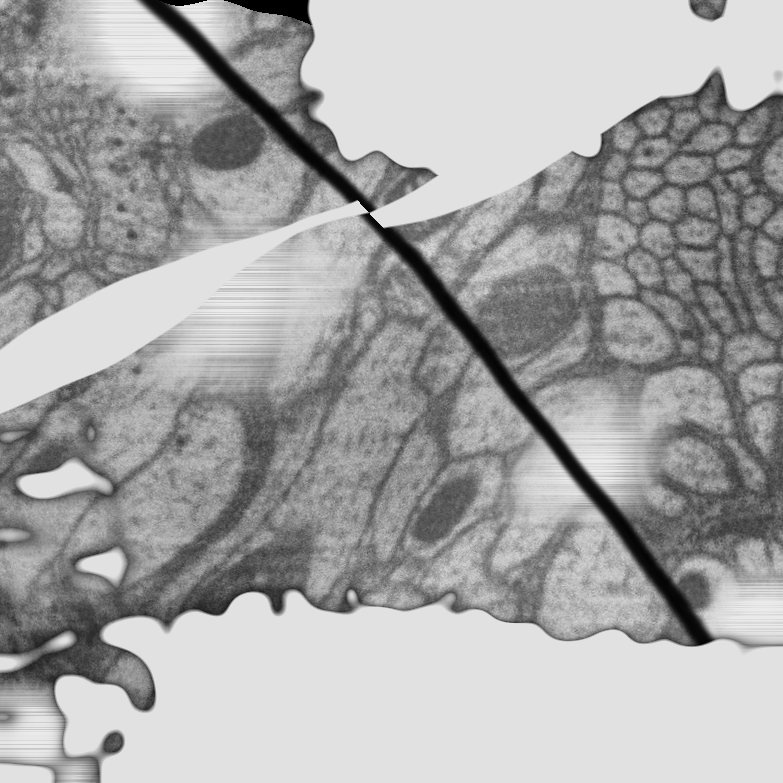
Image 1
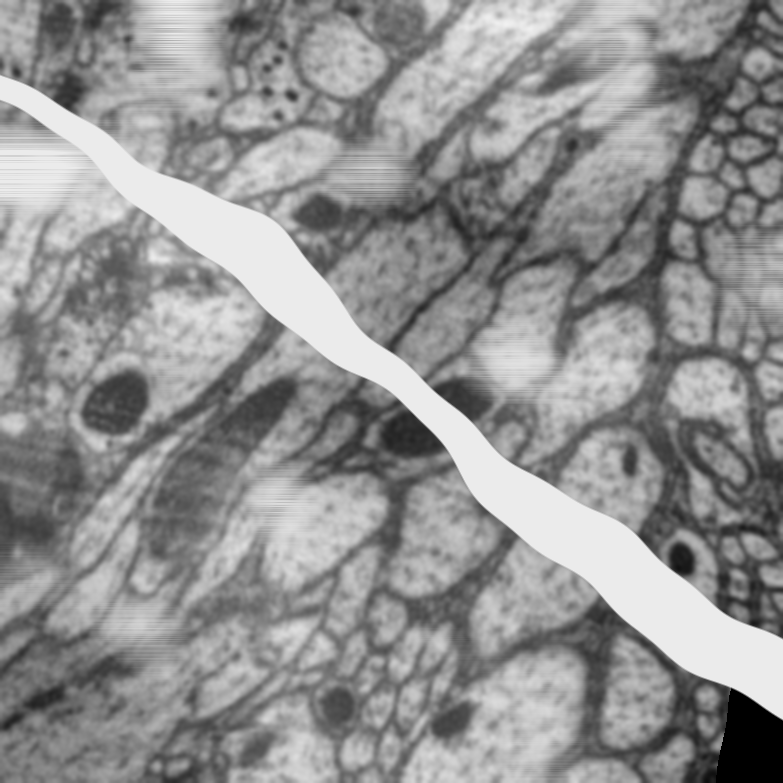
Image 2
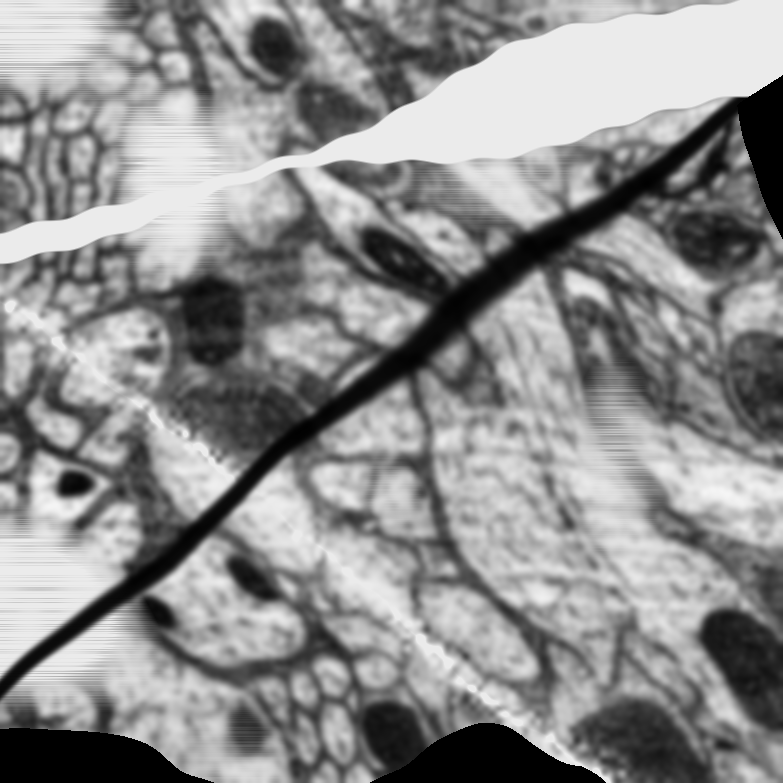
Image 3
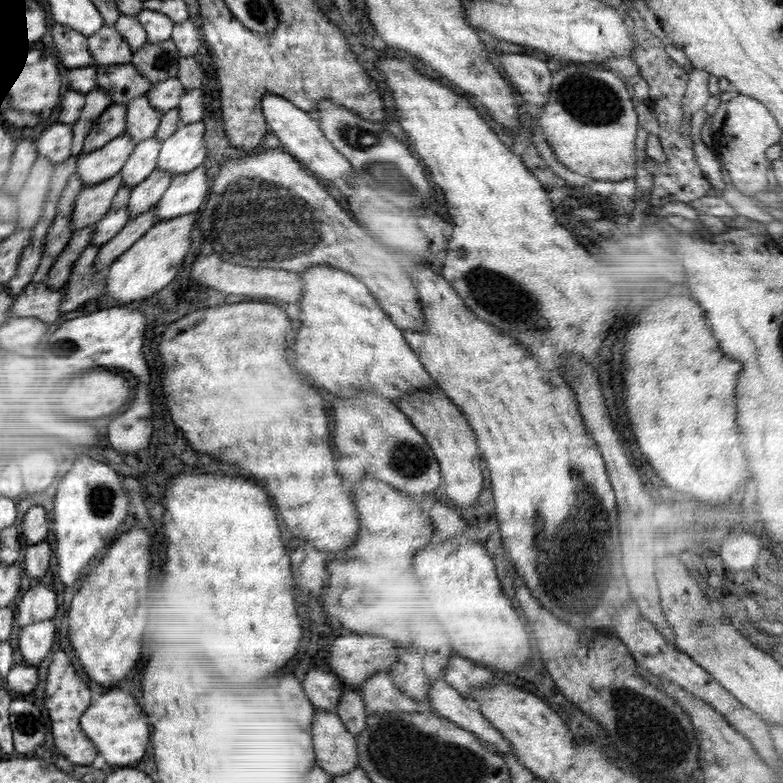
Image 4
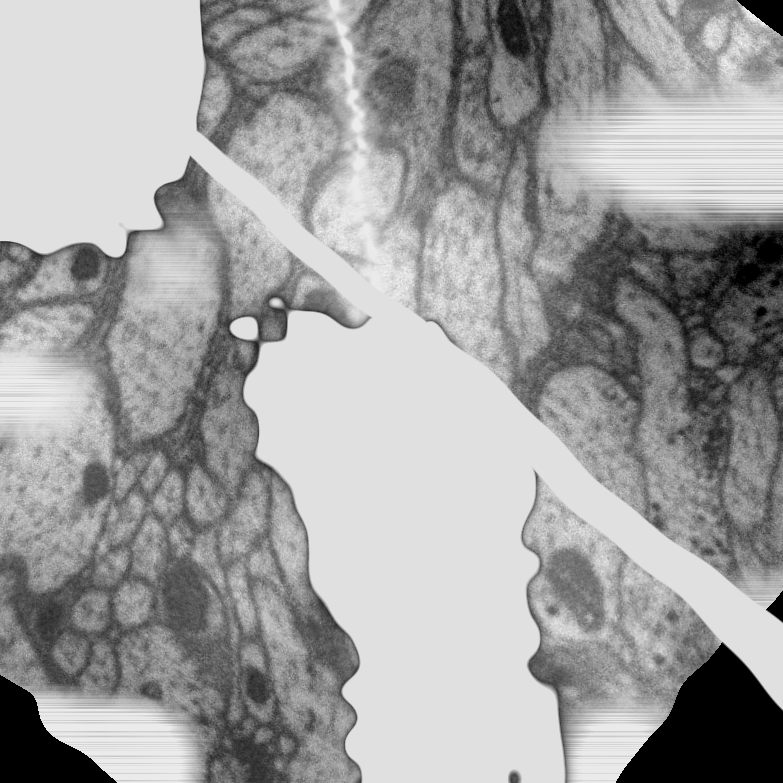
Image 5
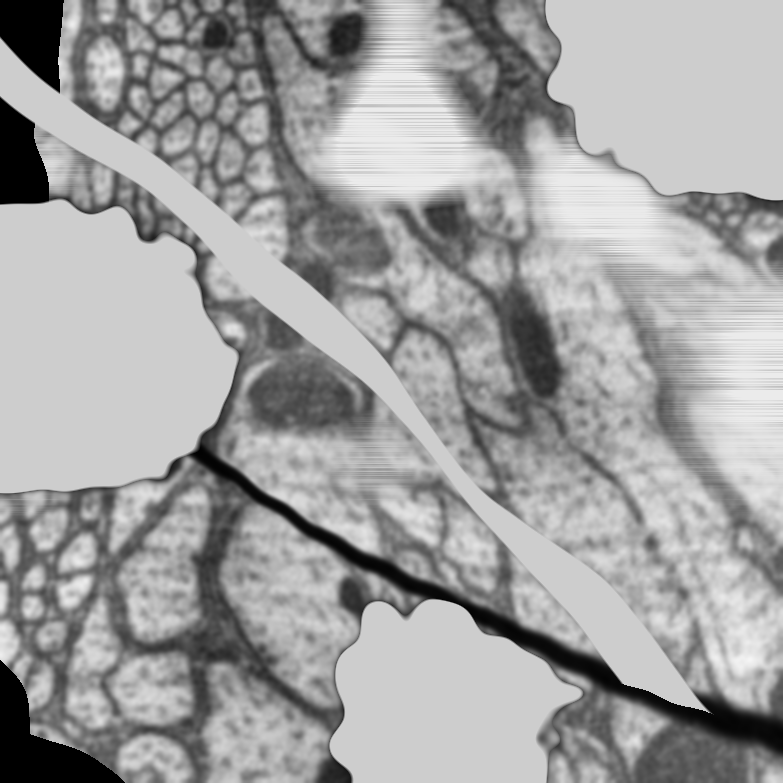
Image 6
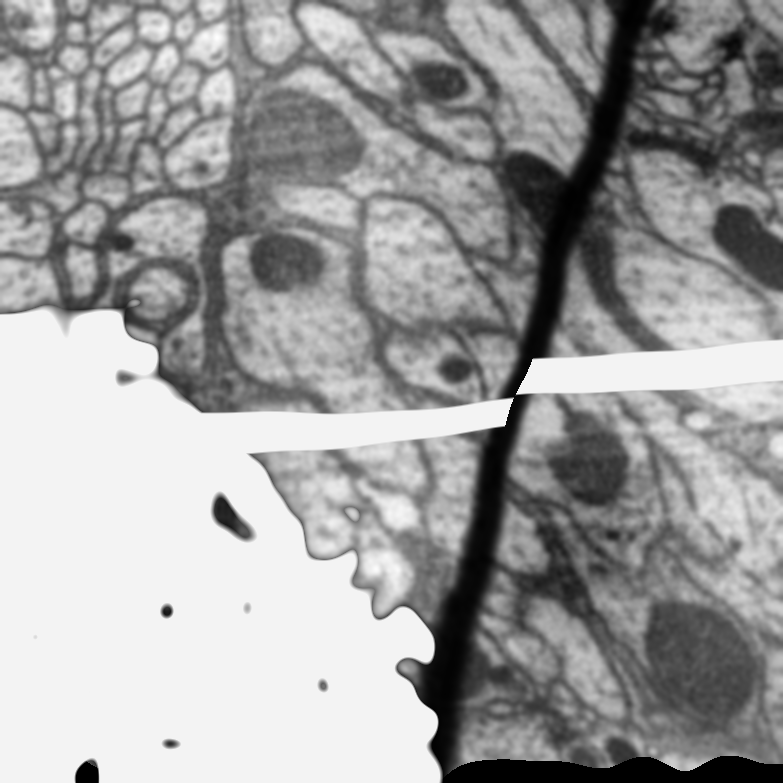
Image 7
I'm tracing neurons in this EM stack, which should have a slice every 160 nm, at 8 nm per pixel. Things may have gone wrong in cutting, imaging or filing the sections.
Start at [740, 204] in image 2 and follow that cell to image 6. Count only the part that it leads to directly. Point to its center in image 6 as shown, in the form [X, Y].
[208, 136]

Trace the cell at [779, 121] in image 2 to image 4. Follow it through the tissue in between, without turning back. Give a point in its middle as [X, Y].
[163, 61]

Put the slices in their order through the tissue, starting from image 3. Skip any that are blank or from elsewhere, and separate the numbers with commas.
3, 6, 7, 4, 1, 5, 2

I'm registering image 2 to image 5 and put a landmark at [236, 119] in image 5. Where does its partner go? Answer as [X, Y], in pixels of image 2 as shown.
[642, 372]

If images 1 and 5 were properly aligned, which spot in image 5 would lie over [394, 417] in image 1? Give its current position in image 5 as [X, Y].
[437, 315]

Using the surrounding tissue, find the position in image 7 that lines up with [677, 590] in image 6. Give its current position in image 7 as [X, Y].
[645, 461]

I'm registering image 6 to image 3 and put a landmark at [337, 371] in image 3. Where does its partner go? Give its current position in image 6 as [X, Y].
[408, 356]

